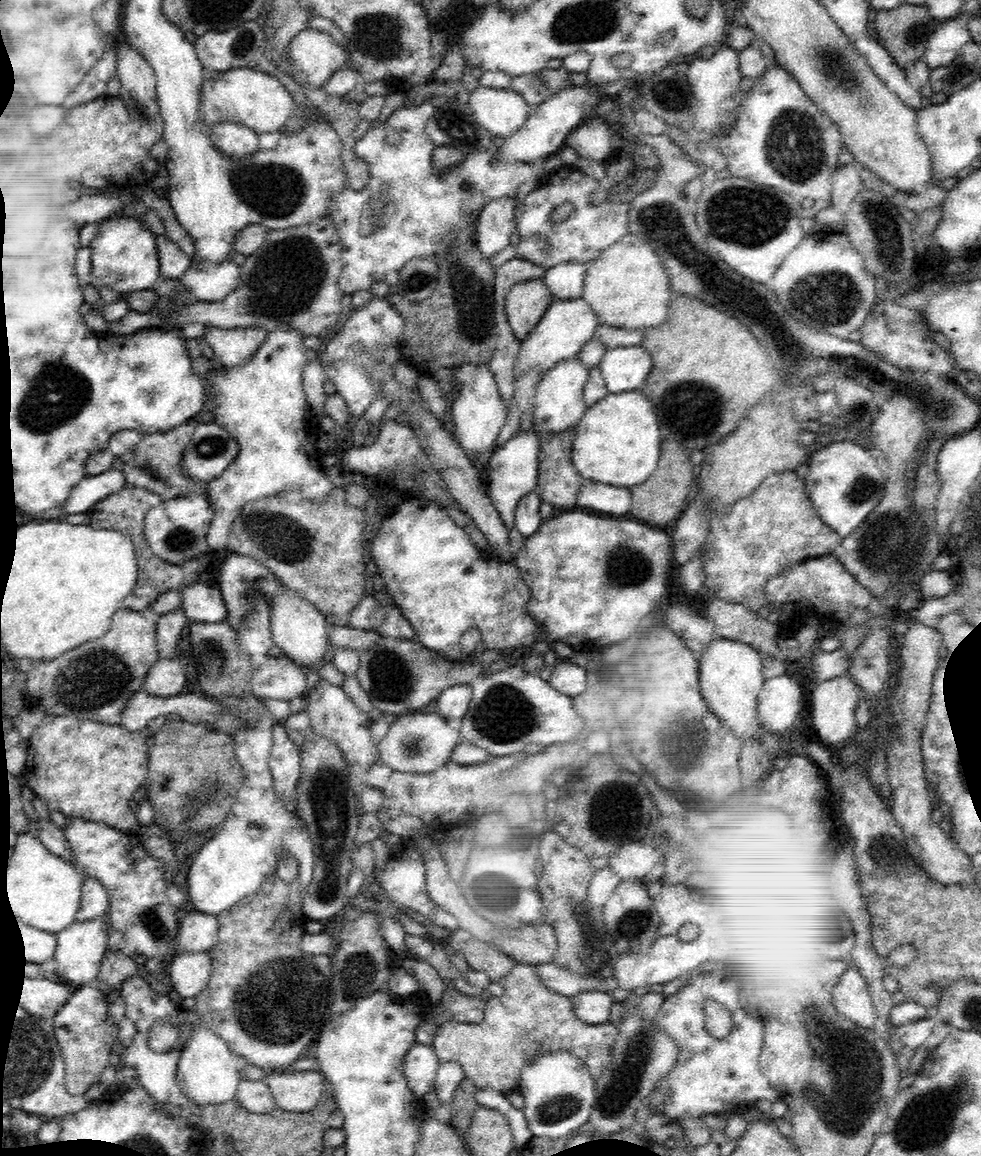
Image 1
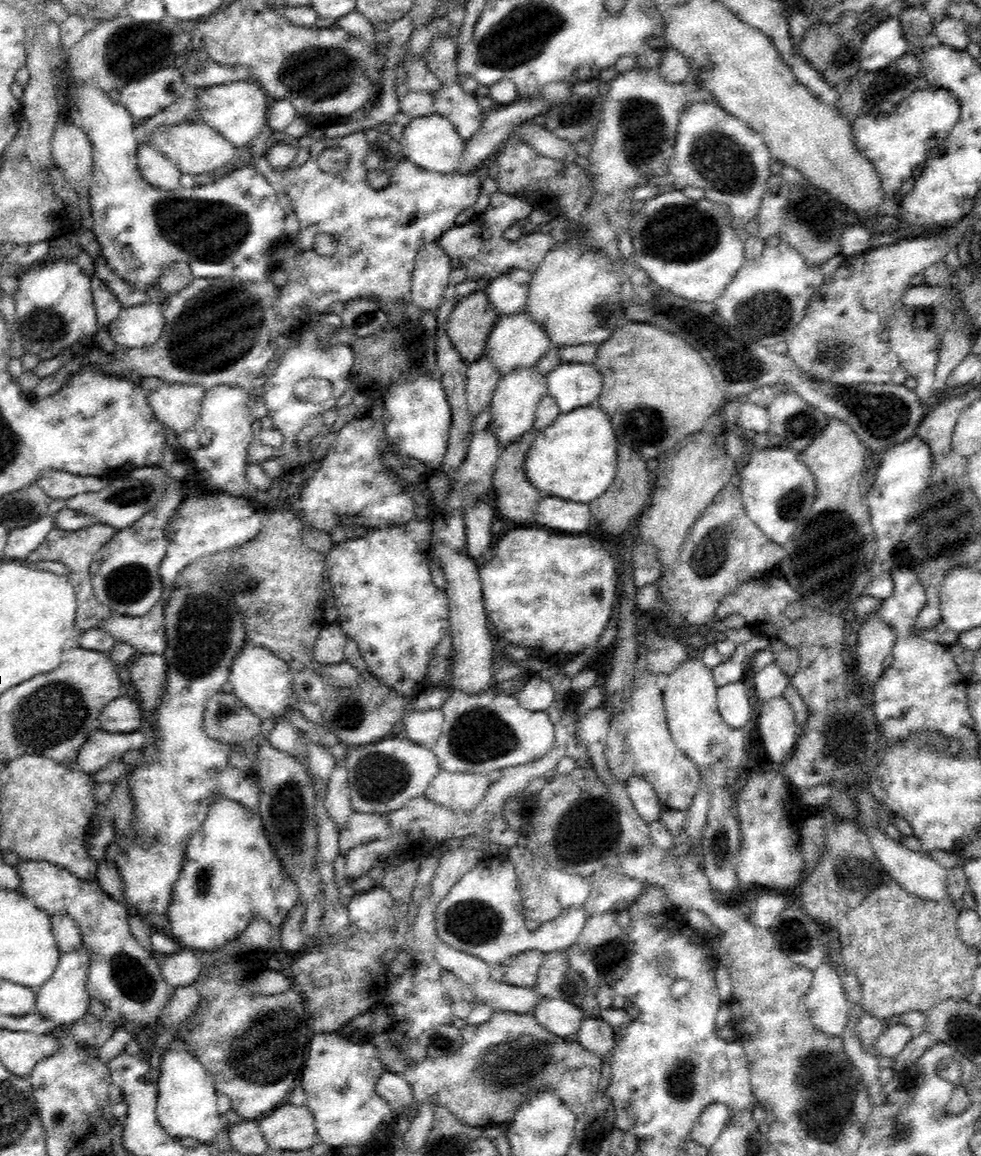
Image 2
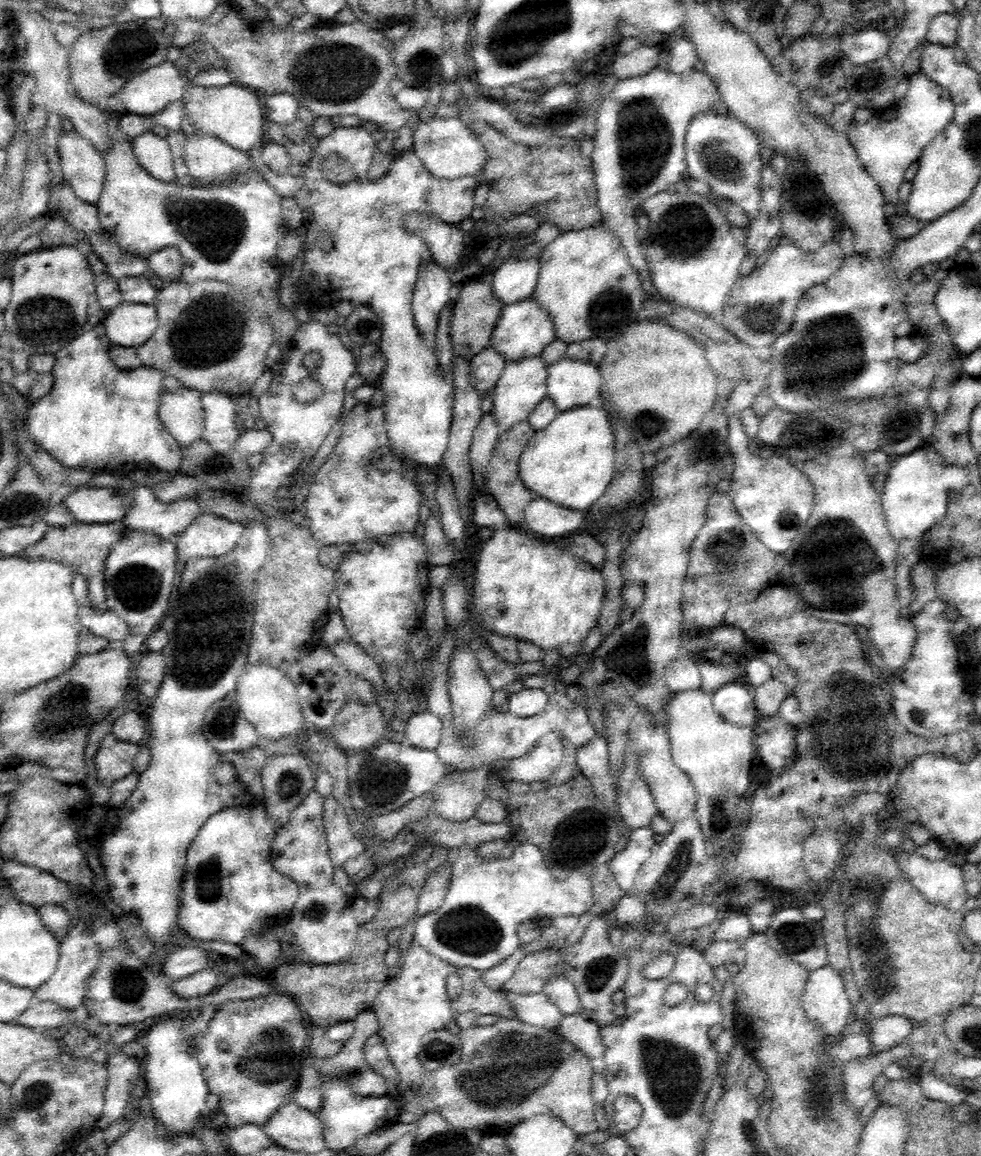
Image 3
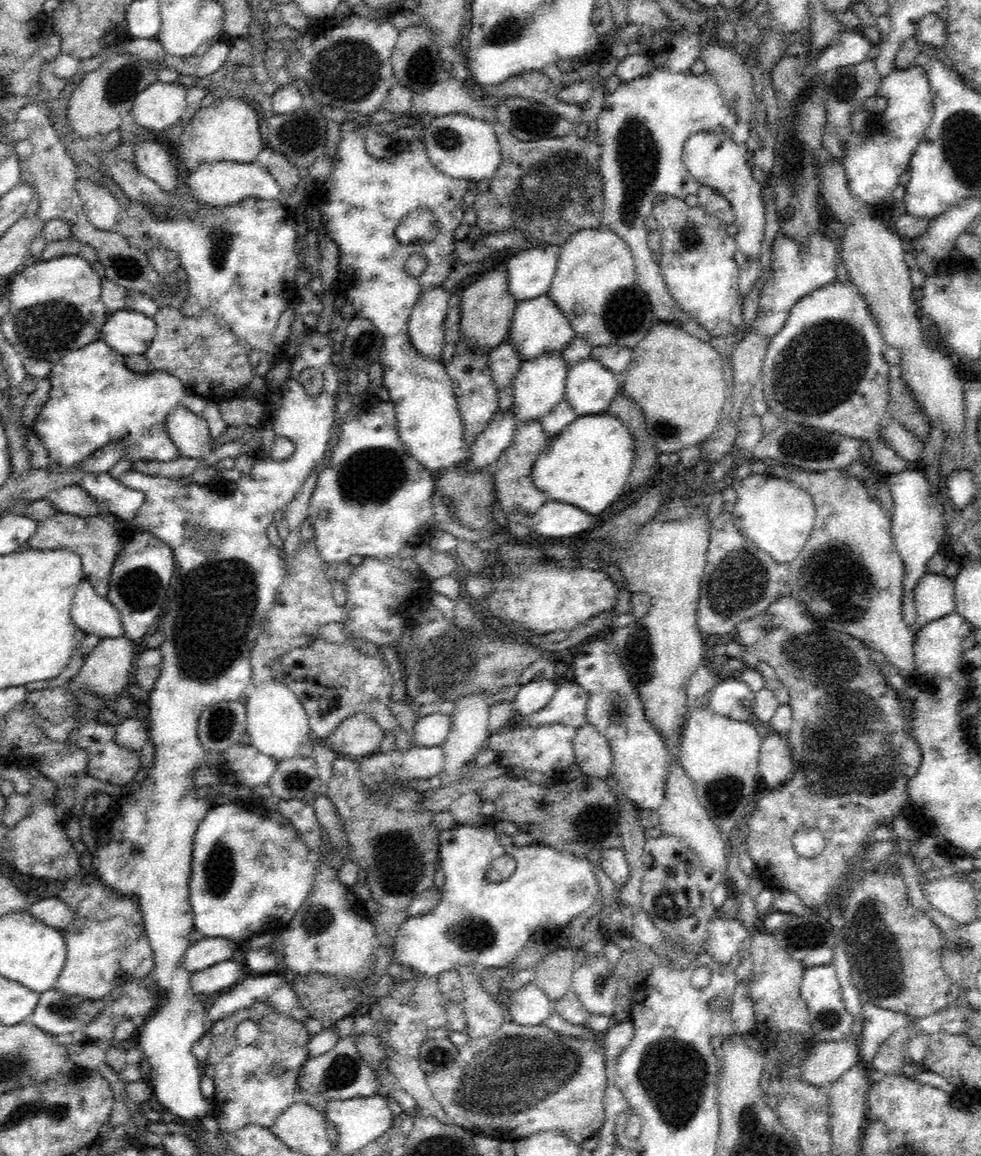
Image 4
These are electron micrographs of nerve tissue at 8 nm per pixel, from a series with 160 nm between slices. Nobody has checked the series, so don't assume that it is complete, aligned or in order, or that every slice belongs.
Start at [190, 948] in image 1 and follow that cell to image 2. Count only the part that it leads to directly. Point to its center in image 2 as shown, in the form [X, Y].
[179, 969]

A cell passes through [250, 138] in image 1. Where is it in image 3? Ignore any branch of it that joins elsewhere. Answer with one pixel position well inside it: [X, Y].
[152, 151]

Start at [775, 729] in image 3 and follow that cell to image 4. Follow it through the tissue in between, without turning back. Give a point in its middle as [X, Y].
[775, 753]

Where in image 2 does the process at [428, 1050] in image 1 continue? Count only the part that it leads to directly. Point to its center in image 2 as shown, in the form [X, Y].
[393, 1088]

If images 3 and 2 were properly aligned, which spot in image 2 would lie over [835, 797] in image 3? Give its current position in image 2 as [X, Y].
[827, 797]

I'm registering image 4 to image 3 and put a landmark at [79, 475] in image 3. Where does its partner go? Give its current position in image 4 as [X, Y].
[82, 472]

